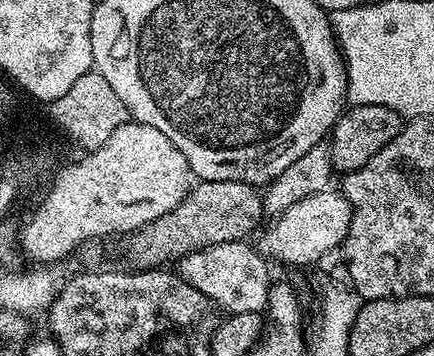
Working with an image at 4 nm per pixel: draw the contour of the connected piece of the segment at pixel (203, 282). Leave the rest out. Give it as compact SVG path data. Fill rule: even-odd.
M245 240L214 243L191 251L179 260L179 276L227 314L261 314L267 305L270 288L267 260L248 244Z

